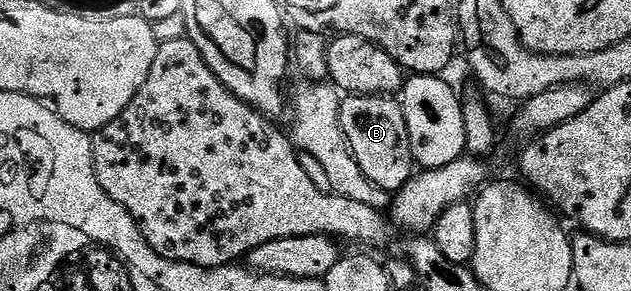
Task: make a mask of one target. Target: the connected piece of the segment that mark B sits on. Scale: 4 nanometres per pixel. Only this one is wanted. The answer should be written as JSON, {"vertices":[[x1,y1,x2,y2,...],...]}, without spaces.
{"vertices":[[347,95,342,98,342,103,341,127,361,171,376,190,384,189,388,195,398,193,417,169,402,104,391,95]]}

